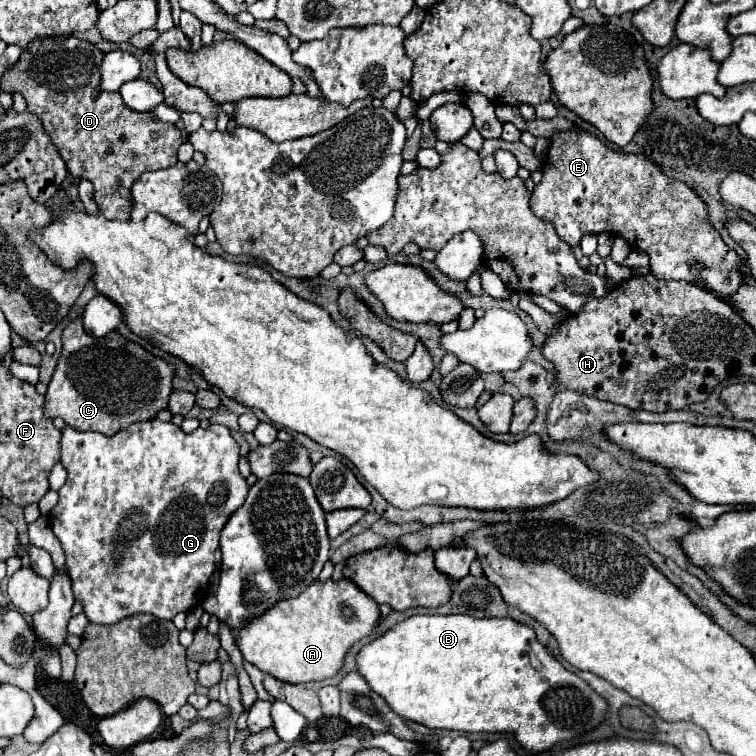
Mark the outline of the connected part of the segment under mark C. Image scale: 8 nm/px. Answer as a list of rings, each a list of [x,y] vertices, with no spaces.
[[[80,317],[72,319],[62,331],[62,353],[44,395],[46,417],[62,417],[76,431],[98,431],[110,437],[128,423],[154,419],[158,411],[168,409],[176,369],[144,347],[128,343],[118,331],[92,337],[84,333]]]

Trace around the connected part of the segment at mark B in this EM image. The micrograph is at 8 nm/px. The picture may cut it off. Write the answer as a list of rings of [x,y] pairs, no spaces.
[[[412,615],[364,645],[356,655],[356,667],[370,689],[374,689],[374,693],[378,693],[402,719],[430,729],[454,729],[466,733],[514,731],[522,747],[532,753],[546,751],[560,741],[578,737],[586,729],[596,727],[606,713],[606,701],[580,677],[564,669],[548,649],[536,641],[536,635],[528,625],[514,619]]]

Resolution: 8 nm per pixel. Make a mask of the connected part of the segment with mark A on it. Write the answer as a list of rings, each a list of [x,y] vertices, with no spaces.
[[[342,577],[340,581],[328,579],[324,583],[314,581],[314,585],[310,585],[310,589],[294,597],[294,601],[282,601],[282,605],[274,605],[274,609],[270,609],[270,613],[262,613],[262,617],[258,617],[254,625],[246,625],[242,633],[236,633],[236,645],[242,651],[244,659],[256,665],[262,673],[268,673],[286,683],[320,681],[326,677],[334,677],[340,671],[342,659],[350,645],[370,635],[378,619],[378,603],[372,597],[368,597],[362,589],[358,589],[358,585],[348,577]]]

